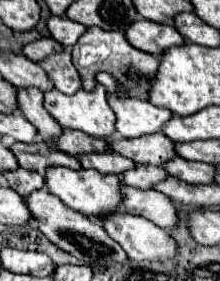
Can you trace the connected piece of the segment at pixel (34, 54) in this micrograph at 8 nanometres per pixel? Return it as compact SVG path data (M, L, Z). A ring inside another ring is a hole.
M41 38L41 40L31 42L23 48L23 54L33 62L43 62L43 58L47 58L55 52L63 52L63 46L53 38Z

